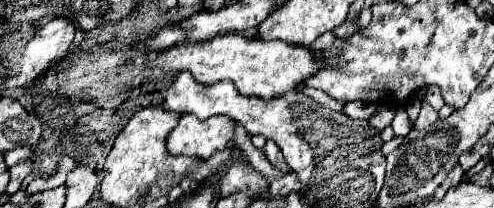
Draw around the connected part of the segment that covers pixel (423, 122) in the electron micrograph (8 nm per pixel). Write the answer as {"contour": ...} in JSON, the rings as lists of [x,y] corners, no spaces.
{"contour":[[[422,103],[422,109],[420,109],[420,115],[414,123],[414,129],[426,131],[426,129],[430,129],[430,125],[434,125],[436,119],[438,119],[438,111],[434,111],[428,103]]]}

